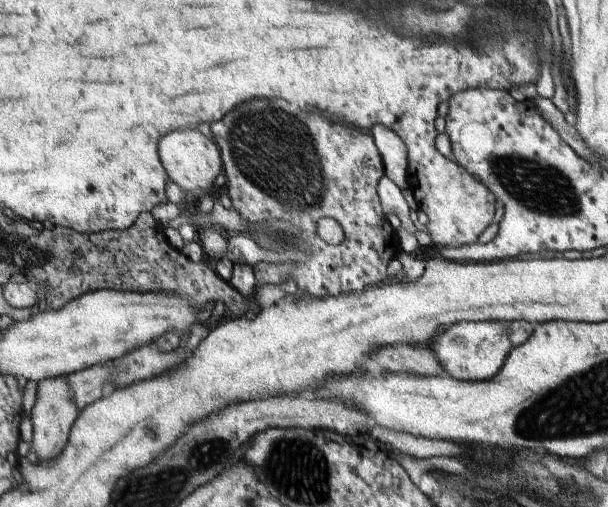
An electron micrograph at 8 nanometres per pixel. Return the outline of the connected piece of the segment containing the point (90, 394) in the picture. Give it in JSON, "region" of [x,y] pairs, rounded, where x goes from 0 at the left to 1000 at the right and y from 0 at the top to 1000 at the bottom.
{"region":[[[181,720],[155,722],[130,734],[122,734],[105,748],[113,755],[120,771],[120,785],[128,807],[135,811],[143,799],[153,797],[168,785],[171,755],[183,751]]]}

